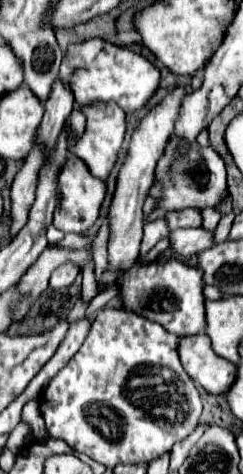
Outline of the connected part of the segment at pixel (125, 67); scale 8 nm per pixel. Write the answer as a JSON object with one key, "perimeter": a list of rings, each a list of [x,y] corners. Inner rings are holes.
{"perimeter":[[[85,39],[69,45],[59,77],[73,85],[75,103],[87,105],[89,101],[115,101],[125,113],[141,109],[159,85],[159,71],[143,55],[103,39]]]}

